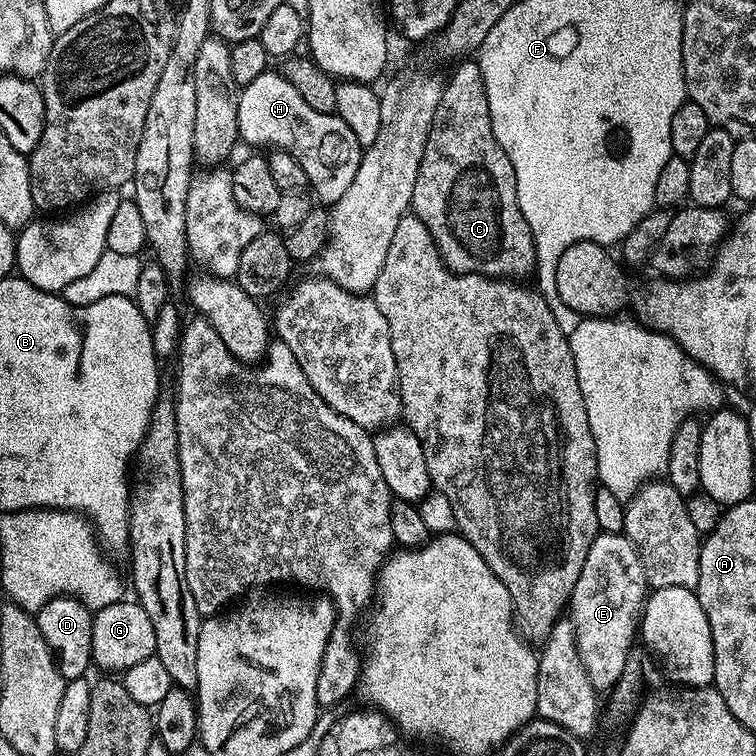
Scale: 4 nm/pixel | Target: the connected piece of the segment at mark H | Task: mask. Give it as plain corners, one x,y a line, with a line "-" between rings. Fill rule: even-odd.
279,71
258,74
254,82
240,88
238,130
243,143
269,144
269,149
293,156
302,166
315,199
324,206
336,204
358,174
362,149
354,130
342,122
340,115
314,110

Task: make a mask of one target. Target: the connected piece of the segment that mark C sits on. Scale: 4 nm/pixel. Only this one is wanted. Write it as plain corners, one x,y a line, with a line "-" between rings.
464,58
446,80
444,96
436,111
430,134
426,138
426,150
422,154
422,166
418,166
418,178
414,178
414,194
411,211
430,230
440,256
452,272
462,276
494,276
497,278
528,278
537,271
534,238
522,210
518,206
518,190
514,178
514,166
506,158
506,150
498,146
490,122
490,106
486,98
486,82
482,82
482,70
472,58

